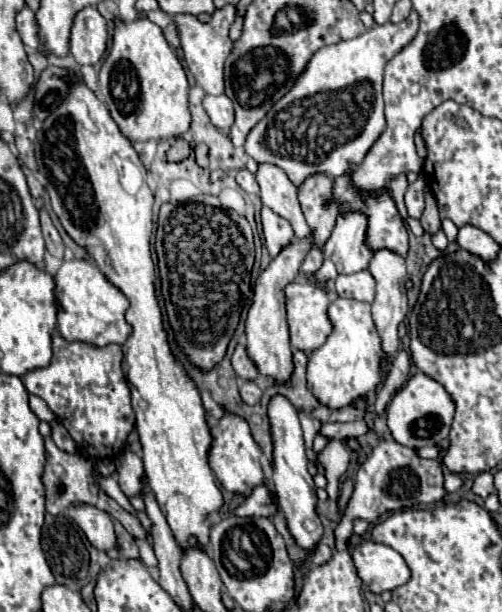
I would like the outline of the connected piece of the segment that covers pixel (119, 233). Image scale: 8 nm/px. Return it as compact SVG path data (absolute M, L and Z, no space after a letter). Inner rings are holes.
M79 72L77 76L79 76L79 84L71 88L63 104L49 114L49 118L43 122L43 128L39 130L37 160L41 158L43 164L41 182L51 196L53 212L61 220L65 232L89 252L89 256L103 272L103 276L115 288L119 288L131 304L125 318L133 330L123 344L123 370L129 380L133 412L137 416L135 426L141 438L145 476L171 526L175 540L179 542L179 548L185 550L191 546L191 540L197 540L201 548L207 550L211 516L223 508L223 496L217 486L215 474L209 466L209 450L213 444L213 436L201 404L201 394L195 388L195 384L187 378L183 368L175 362L169 350L167 334L163 332L161 326L161 310L153 288L155 268L153 268L151 246L149 246L151 230L153 230L153 222L151 222L153 192L147 186L147 172L137 162L131 142L123 138L123 134L119 134L119 128L109 116L107 106L85 86Z

